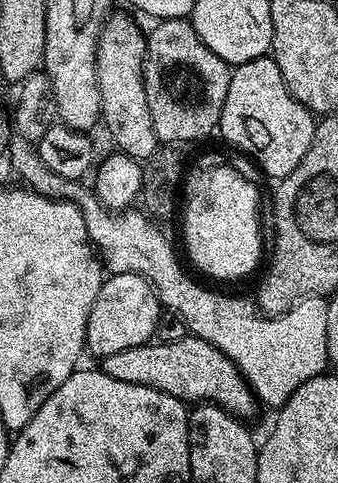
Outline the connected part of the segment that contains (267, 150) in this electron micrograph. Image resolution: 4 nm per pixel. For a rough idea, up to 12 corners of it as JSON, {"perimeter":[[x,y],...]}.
{"perimeter":[[271,57],[235,64],[218,135],[272,181],[317,116]]}

